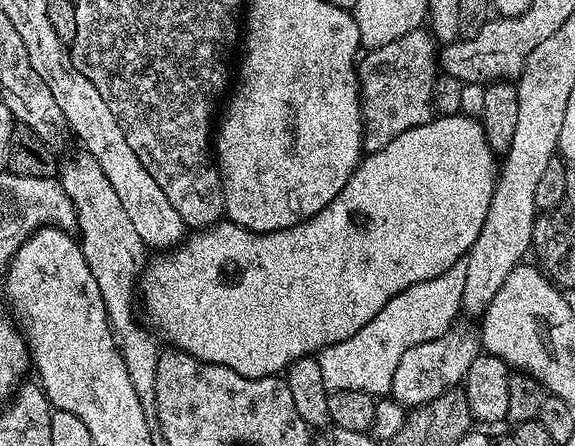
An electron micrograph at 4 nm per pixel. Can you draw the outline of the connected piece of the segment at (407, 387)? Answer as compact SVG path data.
M450 330L446 335L430 342L410 346L394 370L390 396L411 410L438 398L448 389L457 387L463 381L466 370L470 370L470 362L474 362L474 358L482 352L481 341L473 333L472 336L468 332L456 333L456 330Z

